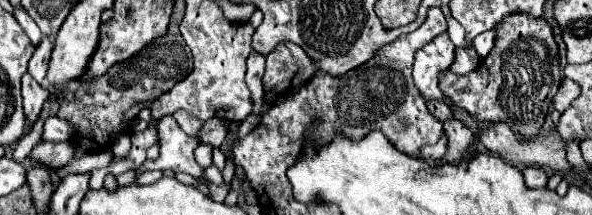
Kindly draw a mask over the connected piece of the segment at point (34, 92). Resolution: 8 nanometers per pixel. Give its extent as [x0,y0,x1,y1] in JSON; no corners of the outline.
[23,74,49,122]

